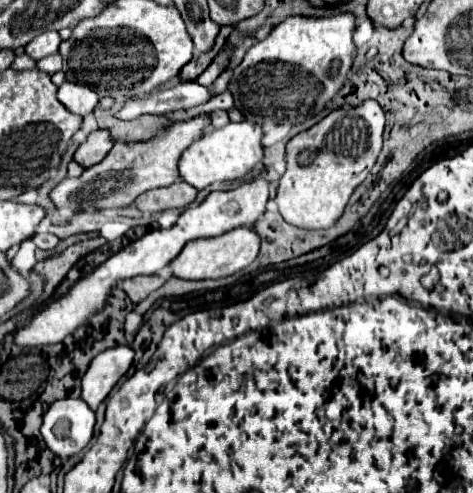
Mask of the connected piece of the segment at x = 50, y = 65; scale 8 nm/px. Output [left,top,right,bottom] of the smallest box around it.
[36,53,62,75]

